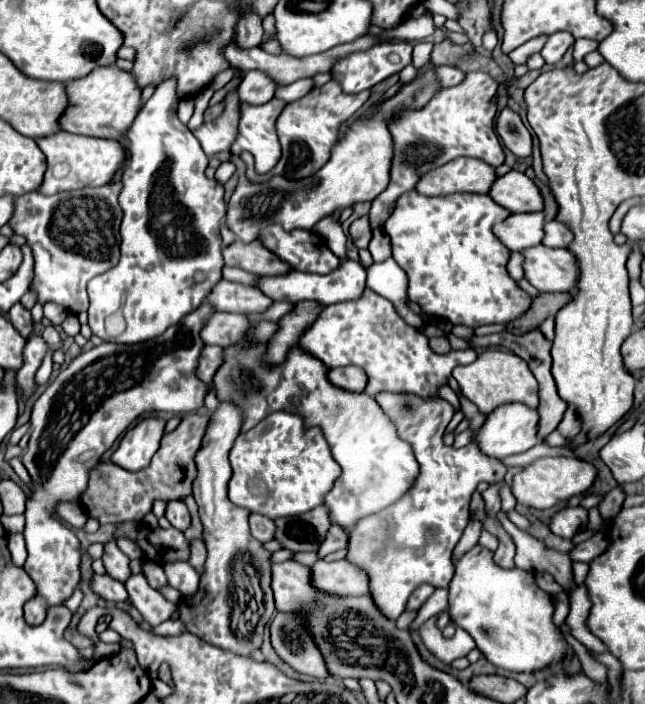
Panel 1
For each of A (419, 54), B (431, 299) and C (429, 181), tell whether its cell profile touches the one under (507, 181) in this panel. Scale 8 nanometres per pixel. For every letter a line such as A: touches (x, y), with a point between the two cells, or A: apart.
A: apart
B: touches (499, 204)
C: touches (492, 184)

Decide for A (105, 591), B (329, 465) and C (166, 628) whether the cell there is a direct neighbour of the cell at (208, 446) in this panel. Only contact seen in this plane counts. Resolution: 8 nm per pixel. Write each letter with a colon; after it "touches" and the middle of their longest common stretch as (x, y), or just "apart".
A: touches (127, 591)
B: touches (231, 477)
C: touches (183, 624)

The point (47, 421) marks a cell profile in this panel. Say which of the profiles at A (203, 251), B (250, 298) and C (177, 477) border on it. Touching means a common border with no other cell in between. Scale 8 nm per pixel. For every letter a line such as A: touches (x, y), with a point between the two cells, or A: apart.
A: touches (156, 337)
B: touches (212, 305)
C: touches (87, 481)

